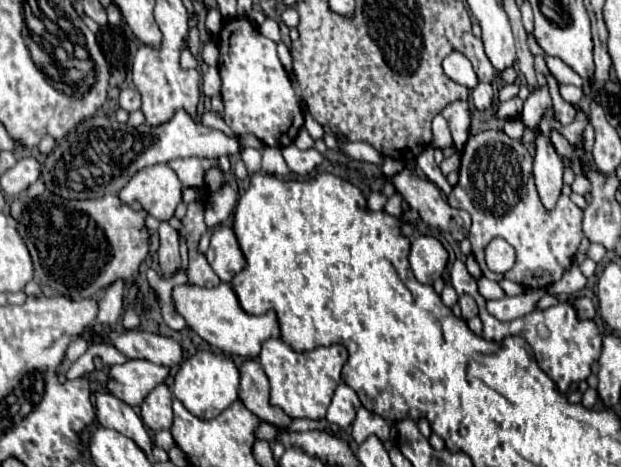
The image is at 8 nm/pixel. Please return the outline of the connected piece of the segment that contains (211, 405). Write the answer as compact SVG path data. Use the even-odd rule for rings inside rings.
M198 352L184 360L174 374L172 394L198 418L214 418L218 416L226 406L230 406L234 400L238 400L238 382L240 374L236 364L230 358L216 356L210 352Z

